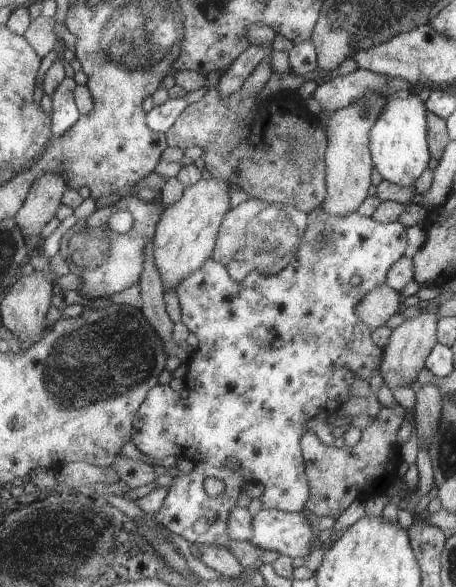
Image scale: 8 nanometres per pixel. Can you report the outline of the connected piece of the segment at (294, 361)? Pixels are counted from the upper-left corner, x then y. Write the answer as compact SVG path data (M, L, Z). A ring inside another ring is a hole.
M322 204L319 205L317 209L313 209L307 214L309 216L309 224L306 226L306 236L303 237L302 246L285 269L282 269L281 272L277 272L274 275L269 275L275 277L257 278L257 276L263 276L263 274L259 274L258 272L251 273L250 277L246 279L255 280L255 284L253 284L251 288L243 288L243 286L239 284L239 281L233 282L233 280L229 278L229 274L225 272L225 268L223 268L221 264L217 264L217 261L212 257L211 262L207 262L207 266L201 265L201 268L198 268L194 273L191 273L185 278L185 280L182 280L175 289L181 307L182 322L188 327L189 332L195 334L198 338L198 345L193 352L192 360L189 361L189 368L185 375L189 395L187 398L181 398L180 393L171 389L169 385L155 385L154 388L150 390L146 400L143 401L141 408L137 409L135 413L135 418L132 422L133 430L130 441L133 442L143 454L155 460L161 460L166 456L174 456L177 459L190 458L197 465L193 473L177 475L172 478L171 486L167 490L165 500L163 500L163 506L153 515L153 518L158 523L161 523L167 531L173 532L173 534L179 534L179 536L182 536L190 543L201 545L215 543L222 547L229 547L231 538L228 518L230 517L231 509L235 508L239 493L242 492L246 483L263 484L263 494L259 497L263 509L279 509L287 513L301 513L305 510L305 502L307 502L307 498L309 498L309 482L305 474L305 461L303 461L301 448L299 447L301 436L307 432L307 430L313 430L321 442L327 444L327 446L332 446L333 440L336 438L333 438L333 434L331 434L329 422L337 418L337 408L339 408L339 404L343 404L347 402L349 398L353 397L351 394L351 384L353 384L353 380L355 380L355 378L362 378L368 381L372 377L372 374L375 374L375 371L379 370L379 366L381 365L385 350L377 346L373 341L371 333L374 330L365 325L359 318L358 304L361 302L361 299L375 287L385 284L388 270L395 262L404 256L405 249L408 245L406 226L399 223L399 221L394 223L380 223L372 217L361 216L357 211L349 213L348 215L332 215L322 209ZM275 338L281 338L281 344L283 344L283 346L261 346L261 342L265 342L265 344L277 342ZM319 392L321 392L321 414L319 414L319 408L315 408L315 404L313 404L313 400L317 398L315 394L319 394ZM229 457L235 457L240 462L238 471L230 471L224 466ZM208 476L215 476L215 478L223 480L226 486L225 490L217 496L211 494L211 490L207 490Z

